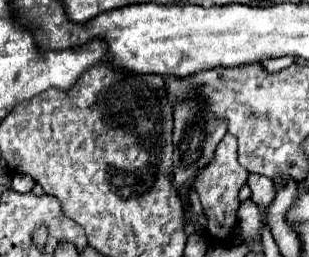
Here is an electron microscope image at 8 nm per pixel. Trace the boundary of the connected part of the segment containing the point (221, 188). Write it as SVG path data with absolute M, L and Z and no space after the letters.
M227 133L223 137L223 141L217 145L217 151L215 151L211 163L199 175L203 175L203 181L195 179L195 189L199 193L203 211L207 215L205 231L213 233L213 239L217 239L217 241L227 241L229 237L233 237L233 233L237 229L237 207L239 207L237 193L239 193L241 185L247 181L247 171L237 161L237 139L233 139L233 135Z

